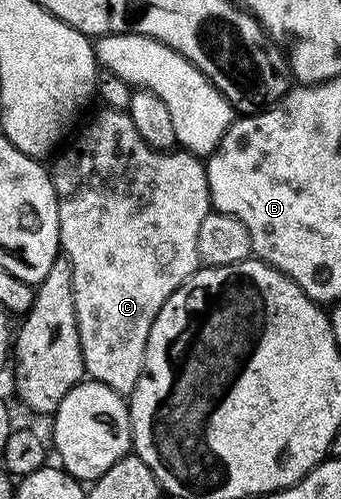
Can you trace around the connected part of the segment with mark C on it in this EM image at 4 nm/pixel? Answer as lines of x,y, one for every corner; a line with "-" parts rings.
107,106
101,109
76,137
67,141
68,149
66,144
51,161
50,175
58,198
60,251
74,270
74,310
78,314
84,371
128,398
144,369
146,342
154,318
158,318
170,294
201,267
198,230
213,207
201,157
183,150
152,148
138,134
127,111

